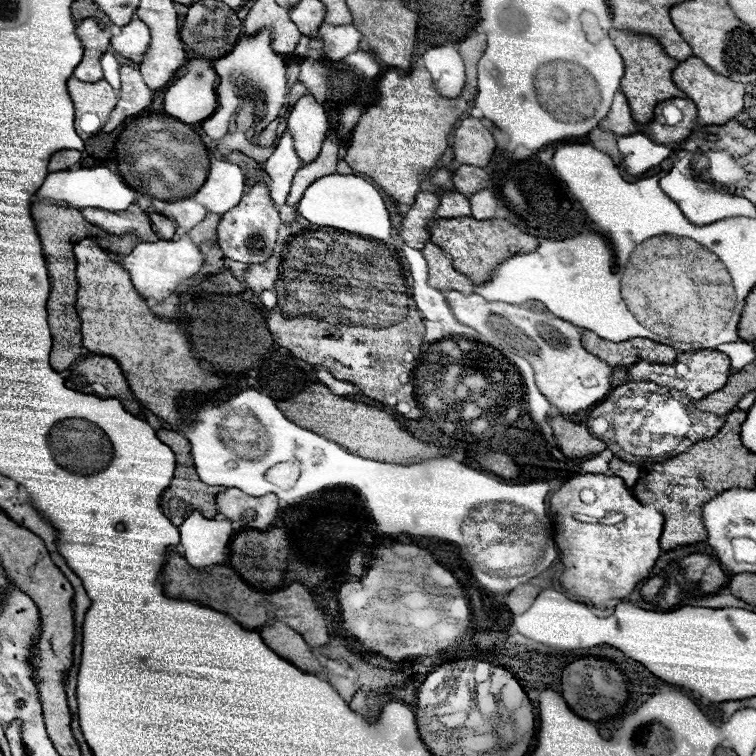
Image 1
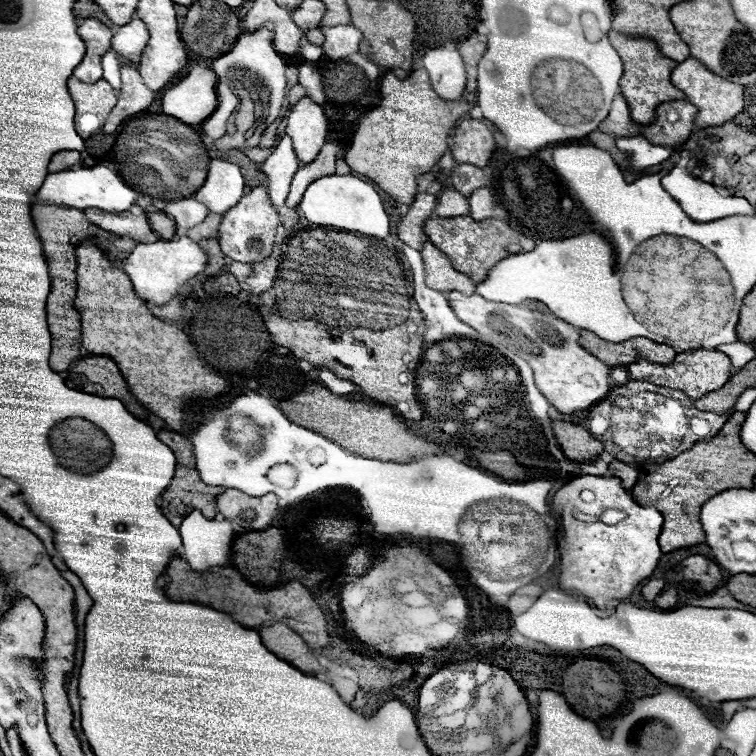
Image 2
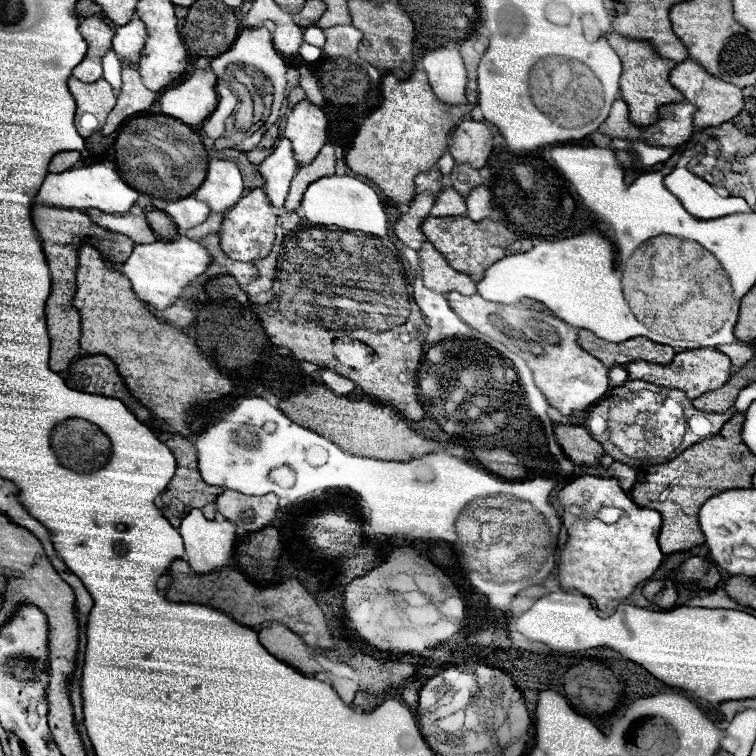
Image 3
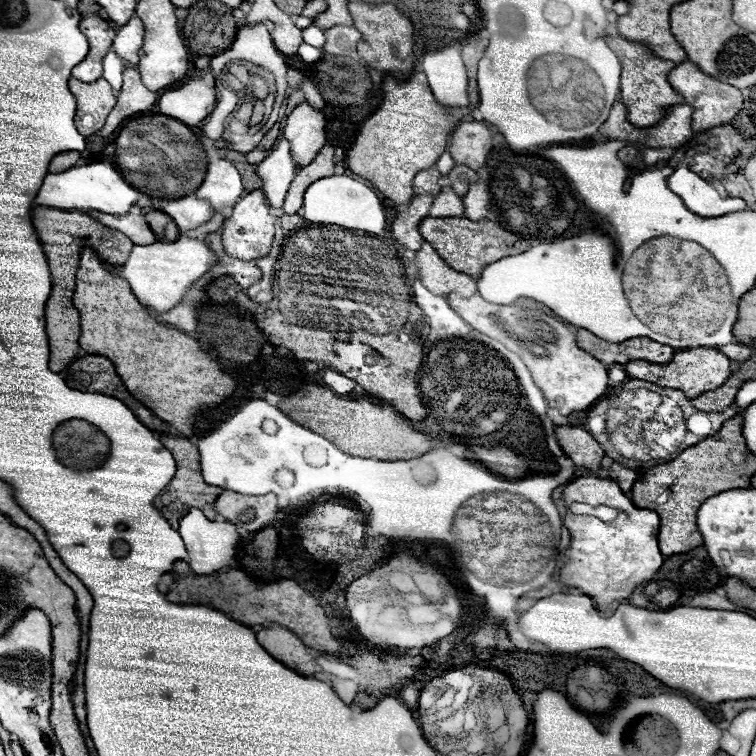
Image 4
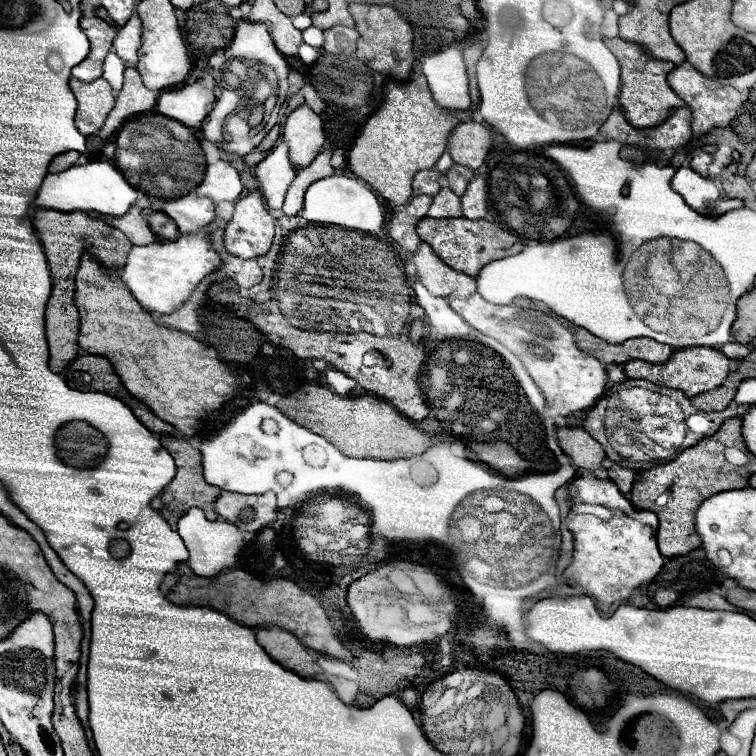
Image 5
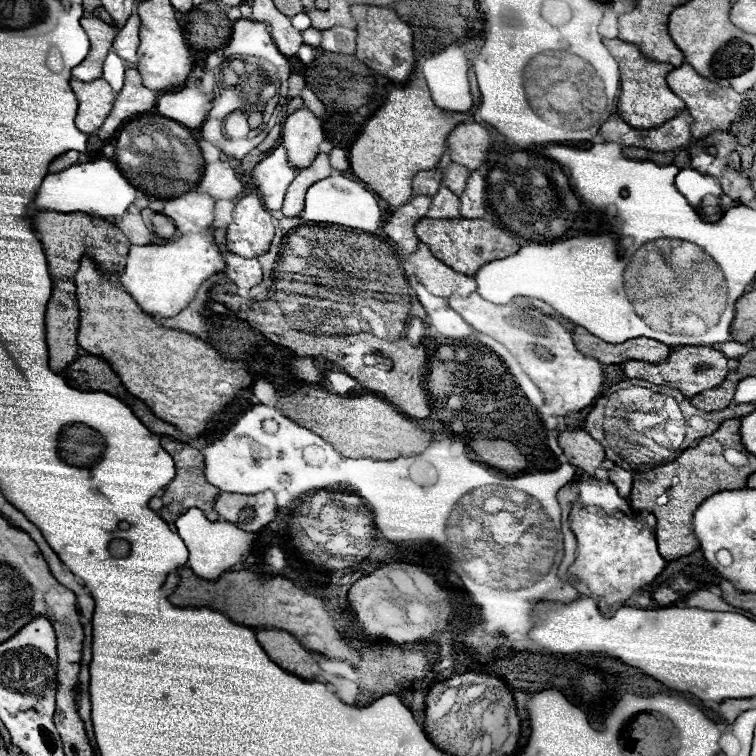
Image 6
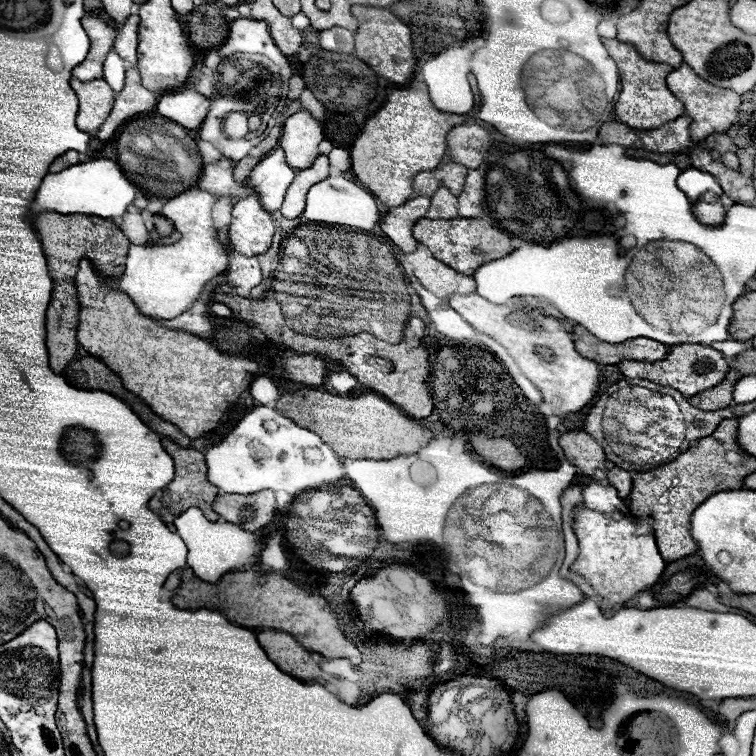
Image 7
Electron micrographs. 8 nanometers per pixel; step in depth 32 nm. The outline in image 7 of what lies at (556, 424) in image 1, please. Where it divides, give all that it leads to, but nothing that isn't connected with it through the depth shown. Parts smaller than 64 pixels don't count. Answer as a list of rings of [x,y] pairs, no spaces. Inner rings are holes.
[[[566,432],[560,436],[560,446],[570,464],[580,468],[582,474],[594,476],[594,470],[604,468],[604,450],[602,446],[586,432]]]

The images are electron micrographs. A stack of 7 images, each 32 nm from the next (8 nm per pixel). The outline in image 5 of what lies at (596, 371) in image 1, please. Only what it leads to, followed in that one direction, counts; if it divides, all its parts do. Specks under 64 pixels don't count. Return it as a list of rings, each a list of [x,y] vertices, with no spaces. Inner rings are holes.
[[[472,294],[468,298],[450,296],[448,302],[472,328],[502,342],[510,352],[514,352],[542,390],[548,406],[556,408],[562,416],[592,406],[604,394],[608,378],[604,364],[576,348],[574,328],[566,328],[556,318],[546,316],[540,310],[490,304],[480,298],[480,294]]]

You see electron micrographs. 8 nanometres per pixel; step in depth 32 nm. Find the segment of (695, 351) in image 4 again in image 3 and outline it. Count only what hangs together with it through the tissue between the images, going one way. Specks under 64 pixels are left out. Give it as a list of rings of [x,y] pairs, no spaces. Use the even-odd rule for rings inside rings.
[[[686,350],[674,356],[672,364],[652,364],[652,362],[632,362],[626,366],[628,376],[632,380],[648,380],[656,386],[666,386],[666,388],[680,388],[686,392],[688,398],[700,398],[700,394],[708,390],[716,390],[716,386],[724,386],[728,382],[730,372],[730,358],[726,354],[720,354],[718,350]]]

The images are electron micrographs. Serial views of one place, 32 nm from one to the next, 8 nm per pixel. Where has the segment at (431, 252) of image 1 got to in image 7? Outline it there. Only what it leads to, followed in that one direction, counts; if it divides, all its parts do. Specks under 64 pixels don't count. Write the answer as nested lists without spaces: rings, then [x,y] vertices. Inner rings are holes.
[[[418,244],[414,252],[406,254],[406,260],[414,264],[414,276],[422,282],[422,286],[438,298],[450,298],[452,294],[470,294],[476,290],[472,276],[464,276],[444,262],[436,260],[424,244]]]

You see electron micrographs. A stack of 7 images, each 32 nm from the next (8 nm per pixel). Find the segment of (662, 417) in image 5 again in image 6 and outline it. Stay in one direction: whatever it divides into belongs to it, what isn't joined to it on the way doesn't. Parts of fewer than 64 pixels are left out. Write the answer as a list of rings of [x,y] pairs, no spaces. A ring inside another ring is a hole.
[[[626,378],[624,382],[618,384],[618,388],[624,388],[624,390],[618,390],[620,392],[620,402],[624,402],[624,406],[630,408],[630,410],[623,414],[621,412],[614,414],[616,392],[610,394],[610,398],[608,398],[608,394],[601,395],[588,413],[583,429],[593,438],[595,425],[595,436],[597,430],[601,431],[606,440],[606,442],[604,440],[603,445],[605,447],[609,446],[616,454],[620,454],[626,462],[634,462],[634,464],[673,461],[676,451],[684,451],[681,446],[684,442],[686,442],[686,446],[691,447],[691,444],[696,443],[703,437],[712,435],[716,428],[720,426],[720,422],[736,416],[734,406],[728,406],[724,410],[714,412],[696,410],[682,396],[680,390],[674,390],[674,388],[668,388],[668,386],[656,386],[656,384],[646,382],[646,380],[628,380]],[[624,386],[632,386],[632,388],[624,388]],[[638,386],[648,386],[650,390],[638,388]],[[652,390],[656,390],[656,392],[652,392]],[[664,394],[668,394],[668,396],[664,396]],[[674,398],[682,404],[684,411],[681,410],[679,403]],[[687,416],[692,417],[686,420],[684,417]],[[614,420],[625,420],[625,426],[616,426],[616,430],[614,430]],[[620,438],[624,438],[626,442],[620,442]]]

